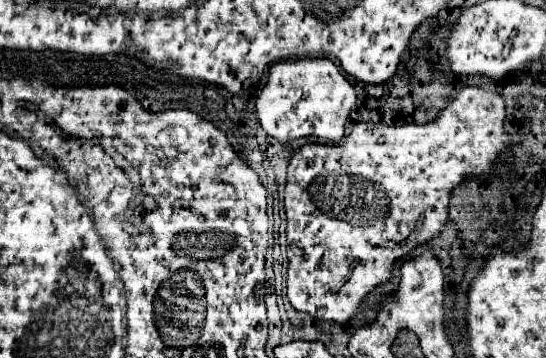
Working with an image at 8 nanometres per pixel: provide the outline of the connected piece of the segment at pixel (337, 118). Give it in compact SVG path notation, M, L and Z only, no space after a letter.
M331 60L277 62L269 70L269 82L257 96L257 118L263 130L279 142L291 142L303 136L319 136L339 142L355 102L355 88Z

